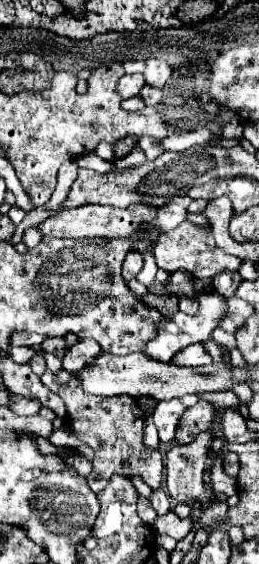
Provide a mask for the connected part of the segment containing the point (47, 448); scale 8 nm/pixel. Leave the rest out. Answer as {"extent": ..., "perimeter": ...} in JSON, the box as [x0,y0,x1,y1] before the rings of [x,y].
{"extent":[36,436,71,457],"perimeter":[[[40,436],[36,440],[42,454],[56,454],[62,457],[64,454],[70,453],[71,451],[71,449],[68,447],[54,446],[47,439]]]}

